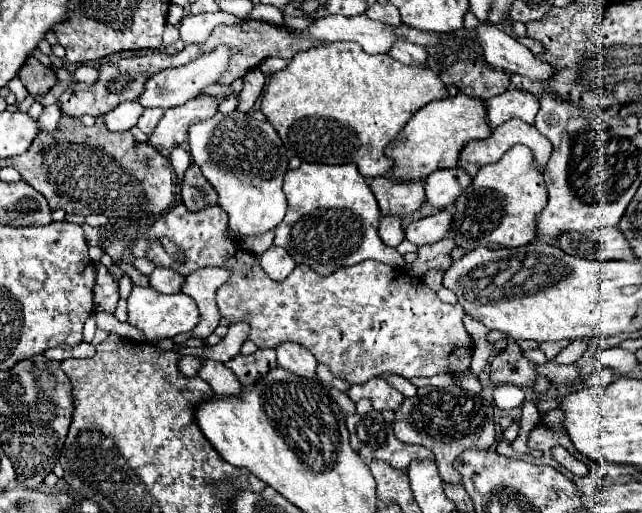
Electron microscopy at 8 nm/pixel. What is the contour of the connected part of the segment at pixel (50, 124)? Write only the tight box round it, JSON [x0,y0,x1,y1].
[38,103,62,131]

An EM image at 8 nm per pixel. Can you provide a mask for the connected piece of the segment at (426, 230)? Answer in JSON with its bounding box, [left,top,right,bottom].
[406,209,452,247]

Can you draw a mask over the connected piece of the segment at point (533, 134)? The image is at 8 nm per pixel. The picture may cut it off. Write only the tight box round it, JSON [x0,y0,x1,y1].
[458,119,552,177]

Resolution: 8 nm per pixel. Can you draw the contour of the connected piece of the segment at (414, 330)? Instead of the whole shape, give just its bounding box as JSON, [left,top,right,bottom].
[146,205,474,385]

